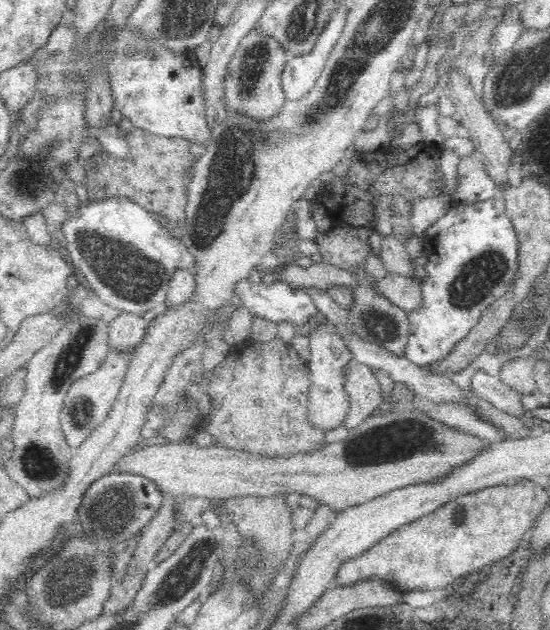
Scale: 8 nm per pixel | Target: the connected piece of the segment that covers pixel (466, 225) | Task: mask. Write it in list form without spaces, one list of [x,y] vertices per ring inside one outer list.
[[[503,196],[483,200],[476,204],[453,202],[449,212],[437,220],[420,236],[429,257],[424,268],[427,280],[421,281],[423,306],[407,311],[409,319],[408,344],[405,354],[413,364],[431,368],[439,359],[454,350],[455,344],[466,338],[467,333],[479,322],[480,316],[491,303],[508,291],[517,270],[519,270],[518,236],[510,216],[506,213]]]

